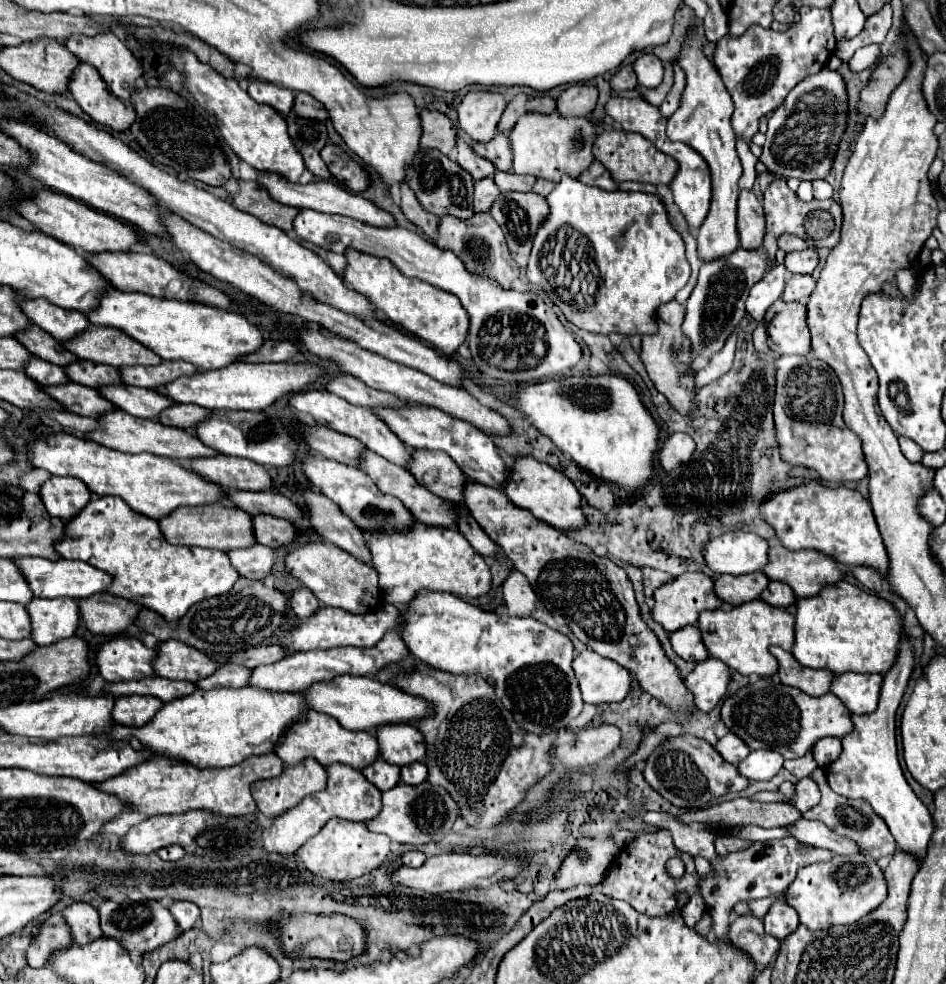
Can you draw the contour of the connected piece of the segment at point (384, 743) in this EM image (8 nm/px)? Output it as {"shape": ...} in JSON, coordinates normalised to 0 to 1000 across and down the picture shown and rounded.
{"shape":[[[406,737],[397,743],[404,771],[416,777],[433,777],[450,771],[450,753],[436,737]]]}

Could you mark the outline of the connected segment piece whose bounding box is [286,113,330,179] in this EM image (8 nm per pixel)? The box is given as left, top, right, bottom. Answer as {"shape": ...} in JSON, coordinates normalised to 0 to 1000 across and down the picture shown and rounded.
{"shape":[[[304,115],[302,125],[304,125],[304,135],[311,149],[321,160],[323,172],[330,174],[334,180],[347,182],[349,174],[338,160],[338,153],[347,143],[347,133],[345,133],[342,123],[328,123],[311,115]]]}

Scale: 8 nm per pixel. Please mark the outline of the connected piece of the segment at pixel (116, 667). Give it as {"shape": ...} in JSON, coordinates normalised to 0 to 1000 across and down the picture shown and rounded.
{"shape":[[[123,647],[104,658],[101,676],[114,694],[150,692],[154,688],[165,688],[165,666],[165,660],[156,660],[144,647]]]}

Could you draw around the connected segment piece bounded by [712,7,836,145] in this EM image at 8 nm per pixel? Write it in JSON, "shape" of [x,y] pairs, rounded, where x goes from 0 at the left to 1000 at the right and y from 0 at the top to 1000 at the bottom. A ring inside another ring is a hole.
{"shape":[[[852,7],[848,9],[846,23],[839,23],[831,34],[820,34],[816,29],[805,29],[803,25],[795,25],[786,36],[782,38],[763,38],[759,42],[759,50],[755,56],[755,66],[763,76],[763,82],[776,103],[776,119],[774,119],[774,131],[778,135],[778,141],[795,145],[795,139],[801,135],[801,121],[827,107],[831,97],[854,76],[865,74],[869,68],[873,68],[875,60],[879,58],[884,50],[884,38],[882,27],[877,21],[877,9],[865,9],[865,7]]]}

